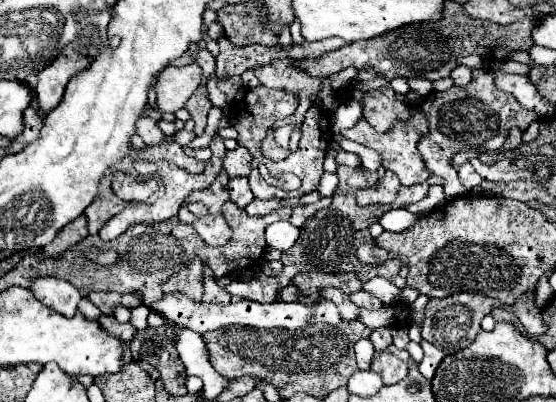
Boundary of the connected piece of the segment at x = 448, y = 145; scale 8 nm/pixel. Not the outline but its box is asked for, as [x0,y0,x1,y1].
[419,68,539,180]

